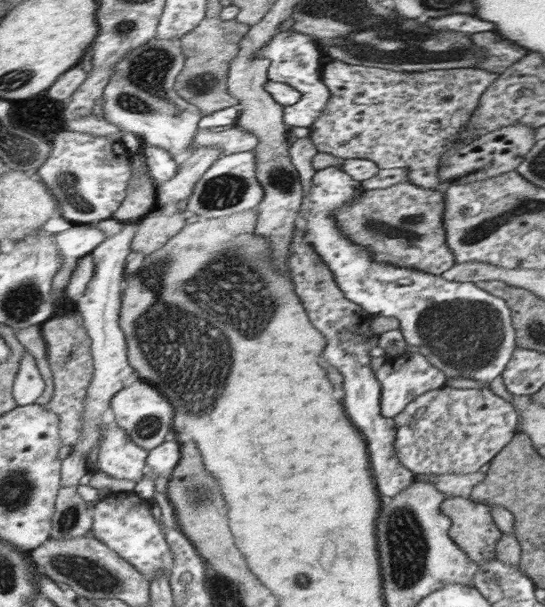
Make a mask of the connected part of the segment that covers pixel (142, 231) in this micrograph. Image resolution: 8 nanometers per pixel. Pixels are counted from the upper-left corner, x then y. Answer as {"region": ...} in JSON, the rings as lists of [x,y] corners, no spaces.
{"region":[[[157,208],[140,222],[133,242],[134,251],[143,253],[145,256],[160,251],[186,227],[189,214],[189,211],[179,213],[176,209],[159,210]]]}

